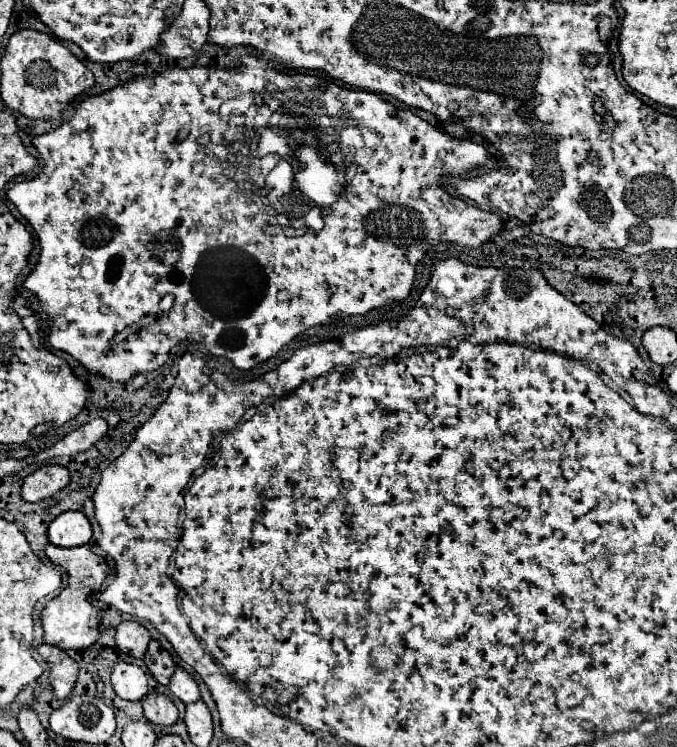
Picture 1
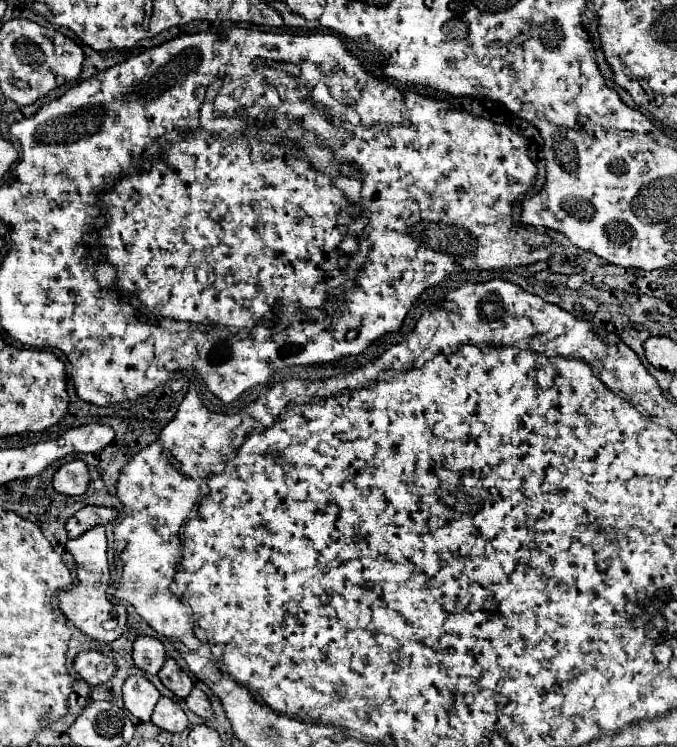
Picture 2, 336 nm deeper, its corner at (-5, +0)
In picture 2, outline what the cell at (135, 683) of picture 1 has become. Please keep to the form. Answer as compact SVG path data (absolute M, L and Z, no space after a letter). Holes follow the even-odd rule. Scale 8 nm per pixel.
M141 675L127 677L127 681L123 685L125 709L129 709L141 721L149 721L149 717L153 713L153 707L155 707L159 697L161 695L155 689L155 685L149 679L141 677Z

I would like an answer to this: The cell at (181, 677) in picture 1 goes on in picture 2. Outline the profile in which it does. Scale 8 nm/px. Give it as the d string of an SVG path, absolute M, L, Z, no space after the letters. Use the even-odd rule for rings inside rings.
M193 687L193 689L191 689L191 693L189 693L189 697L185 699L185 703L187 703L187 707L189 707L193 713L197 713L199 717L203 717L203 719L213 717L213 709L211 709L209 697L207 697L199 687Z

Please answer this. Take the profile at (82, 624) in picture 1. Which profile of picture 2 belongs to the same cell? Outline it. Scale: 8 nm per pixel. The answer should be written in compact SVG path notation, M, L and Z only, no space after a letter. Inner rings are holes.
M97 525L93 529L89 529L87 533L83 533L77 539L69 539L65 549L73 555L75 563L77 563L77 579L79 585L69 589L69 591L61 591L59 593L59 607L63 611L63 615L67 617L67 621L71 621L79 631L83 631L85 635L89 635L95 641L101 643L111 643L115 639L121 637L123 629L125 629L125 621L127 621L127 611L125 607L113 605L107 599L107 587L109 587L109 567L107 567L107 539L105 539L105 527Z

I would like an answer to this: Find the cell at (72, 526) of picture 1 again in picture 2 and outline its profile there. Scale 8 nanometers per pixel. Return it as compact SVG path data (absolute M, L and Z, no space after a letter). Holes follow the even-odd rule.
M87 505L83 509L79 509L73 517L67 519L65 529L69 539L77 539L79 535L83 535L85 531L97 527L97 525L107 525L109 521L113 521L117 517L117 509L113 507L95 507L95 505Z

